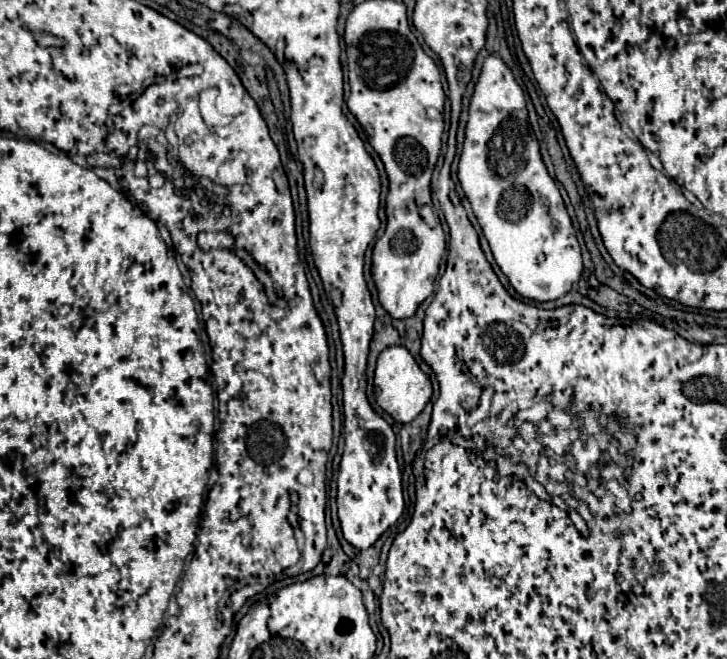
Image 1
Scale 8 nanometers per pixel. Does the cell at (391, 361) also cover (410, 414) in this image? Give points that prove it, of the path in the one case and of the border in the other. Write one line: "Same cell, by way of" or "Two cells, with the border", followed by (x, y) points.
Same cell, by way of (401, 387)

